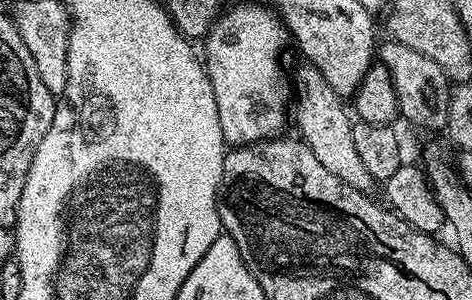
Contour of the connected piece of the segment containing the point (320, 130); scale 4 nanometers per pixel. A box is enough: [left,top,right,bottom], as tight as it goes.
[294,63,374,191]

